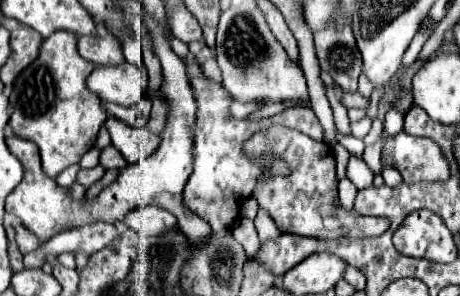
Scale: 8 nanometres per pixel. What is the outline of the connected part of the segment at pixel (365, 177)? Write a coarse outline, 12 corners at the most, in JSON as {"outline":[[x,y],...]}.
{"outline":[[351,156],[349,178],[359,190],[373,184],[374,174],[363,160]]}

